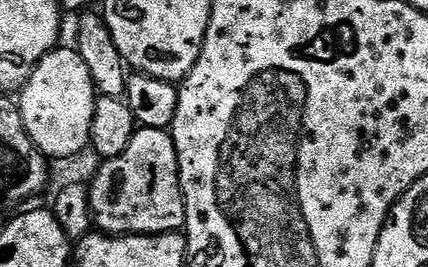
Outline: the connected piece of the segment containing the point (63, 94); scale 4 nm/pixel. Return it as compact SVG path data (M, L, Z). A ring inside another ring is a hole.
M63 48L52 49L35 64L31 77L17 97L25 131L48 159L75 157L90 146L97 100L97 90L89 75L89 67L85 67L85 59L81 59L74 48Z

